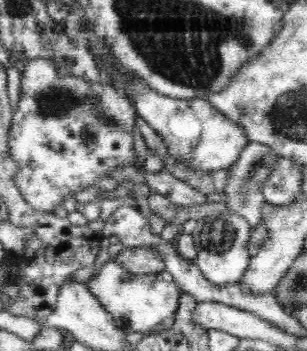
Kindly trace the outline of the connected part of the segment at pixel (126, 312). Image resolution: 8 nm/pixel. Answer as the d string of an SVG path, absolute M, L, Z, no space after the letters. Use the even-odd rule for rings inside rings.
M116 258L109 260L87 282L93 296L102 303L113 317L120 329L126 332L150 332L168 317L174 318L179 307L180 288L168 271L161 273L132 275L126 272Z

